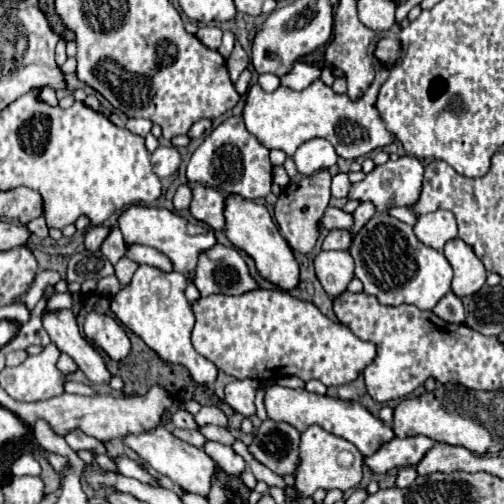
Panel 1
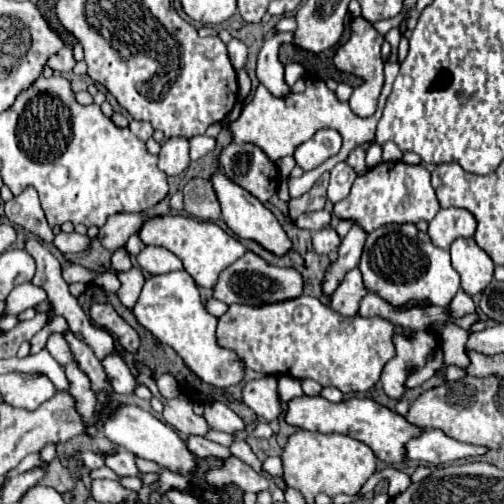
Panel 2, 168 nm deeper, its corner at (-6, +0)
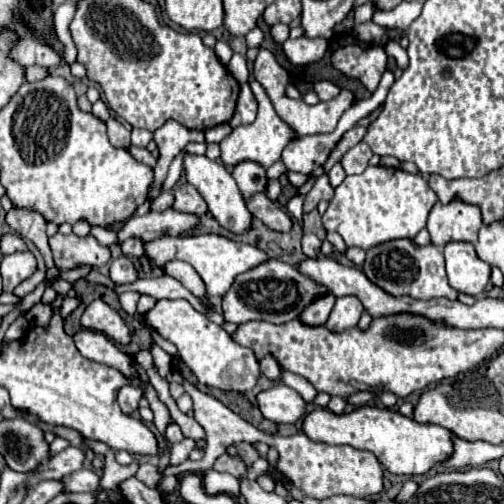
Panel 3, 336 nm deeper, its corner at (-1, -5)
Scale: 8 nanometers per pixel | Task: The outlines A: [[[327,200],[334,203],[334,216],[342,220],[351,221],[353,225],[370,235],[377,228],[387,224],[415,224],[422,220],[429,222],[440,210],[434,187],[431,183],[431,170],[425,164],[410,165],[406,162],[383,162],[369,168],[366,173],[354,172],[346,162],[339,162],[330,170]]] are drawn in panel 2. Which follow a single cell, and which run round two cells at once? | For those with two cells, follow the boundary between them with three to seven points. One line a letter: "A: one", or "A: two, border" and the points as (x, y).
A: two, border (358, 174), (351, 183), (349, 192), (342, 199), (334, 203)

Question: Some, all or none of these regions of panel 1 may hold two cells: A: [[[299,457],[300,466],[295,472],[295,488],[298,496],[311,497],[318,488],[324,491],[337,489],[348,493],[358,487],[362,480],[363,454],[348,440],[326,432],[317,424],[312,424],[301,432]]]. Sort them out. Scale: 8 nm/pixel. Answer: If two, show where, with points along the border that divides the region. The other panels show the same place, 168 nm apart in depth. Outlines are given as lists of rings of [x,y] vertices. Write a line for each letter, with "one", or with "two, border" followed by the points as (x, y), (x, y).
A: one

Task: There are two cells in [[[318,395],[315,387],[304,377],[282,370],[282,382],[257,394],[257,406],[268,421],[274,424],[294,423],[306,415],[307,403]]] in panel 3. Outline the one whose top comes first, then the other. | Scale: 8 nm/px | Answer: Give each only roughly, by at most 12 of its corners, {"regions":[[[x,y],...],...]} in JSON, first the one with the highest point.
{"regions":[[[282,370],[282,382],[306,403],[318,395],[307,379]],[[283,382],[256,399],[262,417],[297,425],[306,401]]]}

